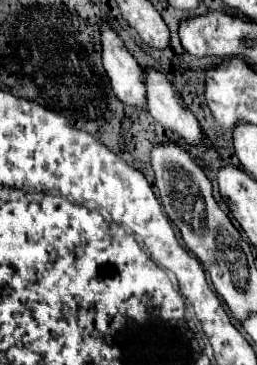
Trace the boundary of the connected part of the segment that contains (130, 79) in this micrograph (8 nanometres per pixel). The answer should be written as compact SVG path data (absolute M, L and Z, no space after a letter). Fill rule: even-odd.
M99 23L101 27L101 43L103 43L103 67L111 81L111 89L115 97L131 105L135 111L147 111L147 87L145 87L145 73L135 61L135 57L125 49L121 37L107 25Z

